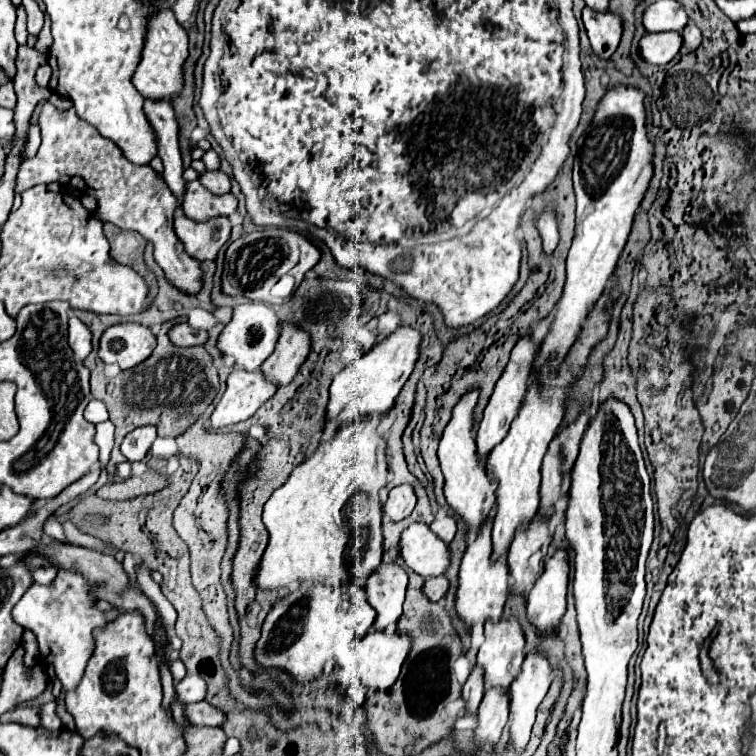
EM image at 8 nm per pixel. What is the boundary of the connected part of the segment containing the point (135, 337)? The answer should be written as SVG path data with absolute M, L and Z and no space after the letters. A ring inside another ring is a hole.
M118 323L104 329L98 355L104 363L116 363L120 369L130 369L142 359L148 359L156 347L152 331L140 323Z

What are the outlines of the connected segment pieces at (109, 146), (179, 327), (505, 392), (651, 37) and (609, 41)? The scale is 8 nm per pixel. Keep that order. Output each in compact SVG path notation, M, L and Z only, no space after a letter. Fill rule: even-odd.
M44 103L42 113L40 113L40 129L42 129L42 145L38 153L32 159L26 159L18 171L18 183L16 183L16 193L22 193L34 185L40 183L64 183L66 187L76 189L82 195L92 195L98 201L98 219L100 221L110 221L120 229L130 229L138 231L146 241L152 241L154 253L156 253L156 263L164 269L164 273L170 277L170 283L178 285L182 291L200 291L200 263L186 255L182 241L174 233L174 211L178 207L176 195L170 191L166 185L164 177L156 173L150 165L136 165L126 159L122 149L106 137L100 135L96 127L92 127L88 121L78 119L74 107L72 109L58 109L52 103Z
M176 323L168 329L168 337L178 347L190 347L190 345L204 345L208 333L200 331L200 335L198 335L198 331L192 329L188 323Z
M522 337L518 341L518 345L514 347L512 351L512 357L510 357L510 363L508 367L504 369L500 381L496 383L496 389L484 409L484 419L478 427L478 435L476 435L476 445L478 445L478 457L486 457L490 455L490 451L502 443L502 439L508 435L510 431L510 425L514 421L514 417L518 415L518 409L522 405L522 399L526 395L526 389L528 389L528 381L530 381L530 375L532 375L532 361L536 357L536 351L540 347L540 337Z
M644 33L640 39L640 55L650 65L666 65L682 47L680 33Z
M584 7L582 21L584 21L594 55L598 55L602 61L608 61L620 43L620 35L622 35L620 19L610 11L596 13L596 11Z

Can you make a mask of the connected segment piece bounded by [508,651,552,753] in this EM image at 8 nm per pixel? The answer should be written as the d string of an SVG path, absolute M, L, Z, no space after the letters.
M532 651L526 655L524 663L522 663L522 675L518 675L518 679L514 679L514 687L510 687L510 721L508 721L508 737L510 737L510 745L514 747L516 753L522 753L530 741L532 735L532 725L536 721L536 709L542 703L550 681L552 681L552 667L550 661L538 653Z

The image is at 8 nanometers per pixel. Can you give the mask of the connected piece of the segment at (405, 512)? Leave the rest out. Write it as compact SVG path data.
M398 485L390 489L388 499L382 503L382 513L388 515L392 521L406 519L416 505L416 495L412 485Z

